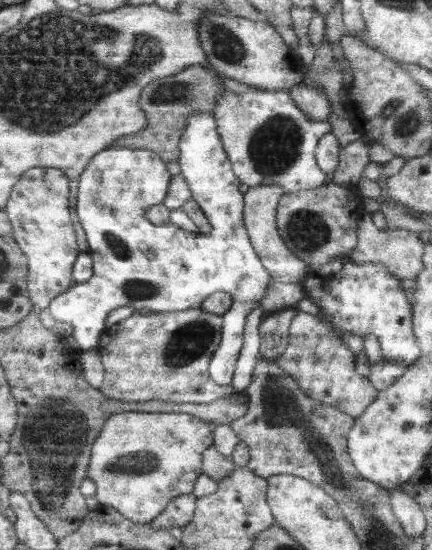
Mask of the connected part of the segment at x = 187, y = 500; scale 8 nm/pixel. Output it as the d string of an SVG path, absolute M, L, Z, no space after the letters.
M192 493L178 495L167 504L166 508L150 523L153 529L163 528L167 531L172 526L182 528L193 517L196 508L196 499Z

